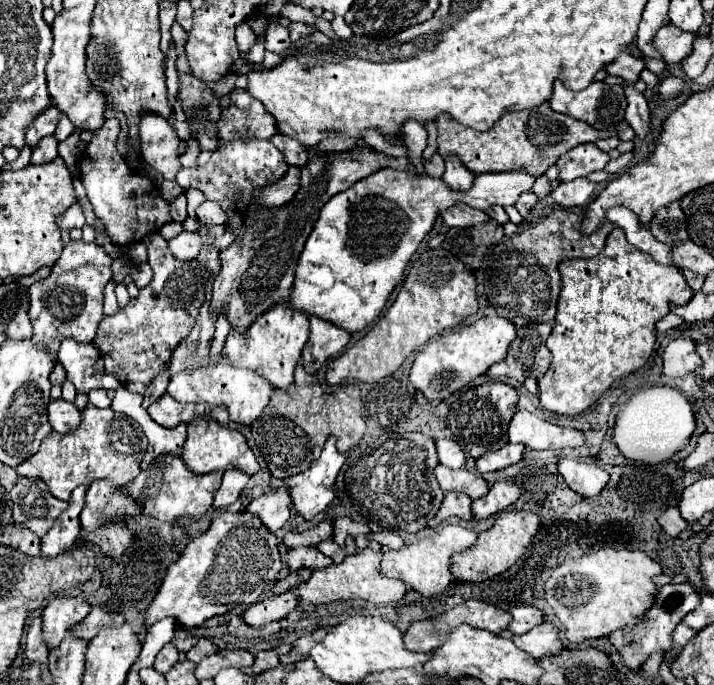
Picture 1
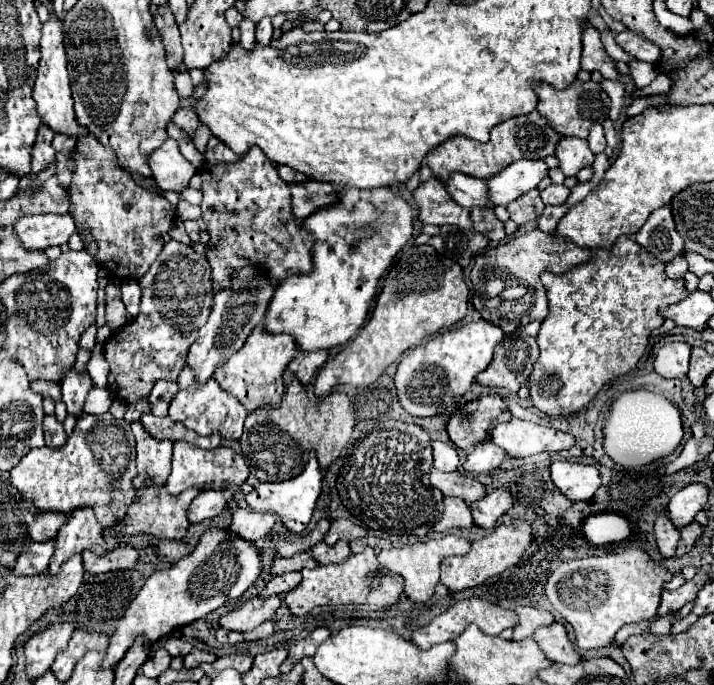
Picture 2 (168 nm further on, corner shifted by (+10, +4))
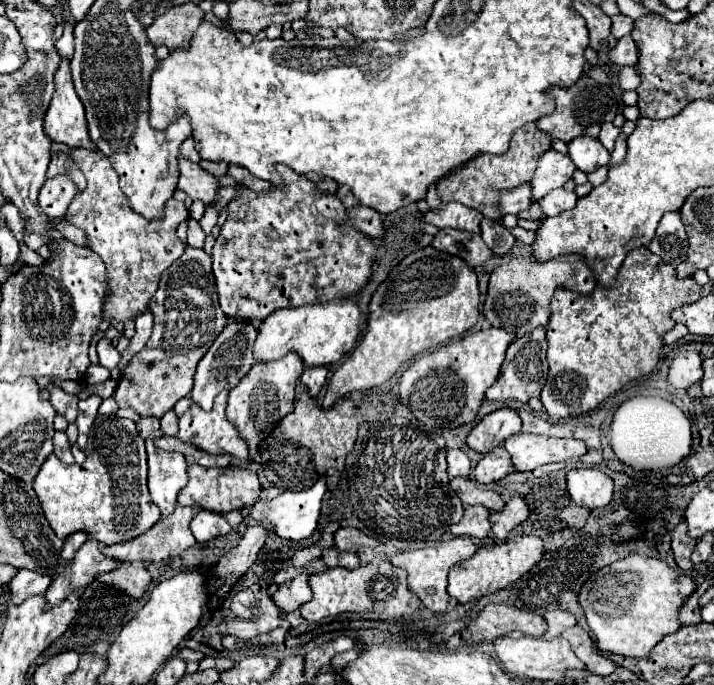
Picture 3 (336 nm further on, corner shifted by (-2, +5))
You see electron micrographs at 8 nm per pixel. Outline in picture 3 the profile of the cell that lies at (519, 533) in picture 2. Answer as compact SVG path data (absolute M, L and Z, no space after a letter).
M516 535L516 537L506 539L502 543L484 545L470 559L464 559L450 569L448 593L450 593L450 597L454 597L460 603L466 603L470 599L478 599L482 595L490 595L490 593L514 583L524 573L528 573L542 559L542 553L544 553L542 539L536 535Z

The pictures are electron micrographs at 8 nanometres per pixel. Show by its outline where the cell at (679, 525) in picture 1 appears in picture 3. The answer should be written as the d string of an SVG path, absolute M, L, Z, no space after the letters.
M680 521L676 525L676 529L672 531L672 551L674 551L674 559L678 563L678 567L682 571L690 571L692 569L692 561L690 555L696 547L696 539L686 535L686 521Z

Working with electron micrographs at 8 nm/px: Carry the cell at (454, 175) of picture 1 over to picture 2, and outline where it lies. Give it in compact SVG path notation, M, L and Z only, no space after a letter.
M452 174L450 180L446 182L448 194L464 208L474 208L474 206L488 206L494 208L494 204L488 200L488 184L486 180L470 178L464 174Z

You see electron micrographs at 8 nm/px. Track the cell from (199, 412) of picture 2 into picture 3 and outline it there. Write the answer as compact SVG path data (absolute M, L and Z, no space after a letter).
M222 391L214 401L212 411L204 411L200 405L192 403L180 417L178 437L208 453L230 453L238 459L246 459L248 443L236 425L226 417L226 399L228 393Z

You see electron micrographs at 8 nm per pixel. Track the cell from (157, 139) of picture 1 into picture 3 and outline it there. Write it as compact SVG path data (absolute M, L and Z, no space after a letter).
M184 155L178 157L178 189L182 189L192 201L200 199L202 203L212 203L216 199L216 189L218 189L218 179L204 171L198 163L188 161Z

